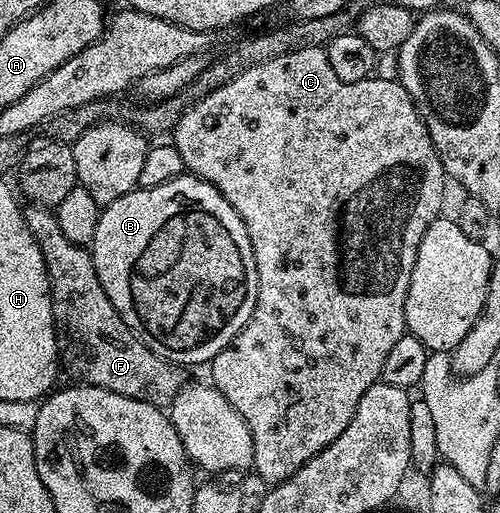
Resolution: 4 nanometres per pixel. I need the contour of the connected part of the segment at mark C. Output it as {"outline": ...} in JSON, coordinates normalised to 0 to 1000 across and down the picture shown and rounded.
{"outline":[[[640,92],[598,96],[566,103],[566,111],[526,119],[526,127],[494,135],[494,142],[478,142],[470,158],[454,158],[446,173],[414,181],[414,189],[362,222],[344,251],[342,277],[358,290],[358,306],[366,306],[370,333],[426,357],[430,368],[454,384],[470,415],[478,415],[494,446],[494,462],[502,462],[514,526],[510,602],[488,641],[422,702],[414,721],[426,754],[438,758],[454,782],[462,782],[470,805],[478,805],[478,813],[494,821],[494,836],[502,836],[504,916],[530,934],[532,943],[552,945],[582,932],[604,906],[622,899],[622,891],[654,875],[654,867],[662,867],[662,860],[670,860],[670,852],[678,852],[694,828],[702,828],[702,813],[710,813],[710,797],[726,766],[734,766],[734,758],[742,758],[742,750],[762,739],[774,688],[782,688],[798,657],[812,653],[810,589],[814,563],[822,556],[822,532],[830,524],[830,501],[838,493],[838,470],[854,444],[884,417],[894,343],[878,298],[854,259],[854,244],[846,244],[802,160],[786,150],[736,150],[708,162],[682,158],[662,131],[654,99]]]}

